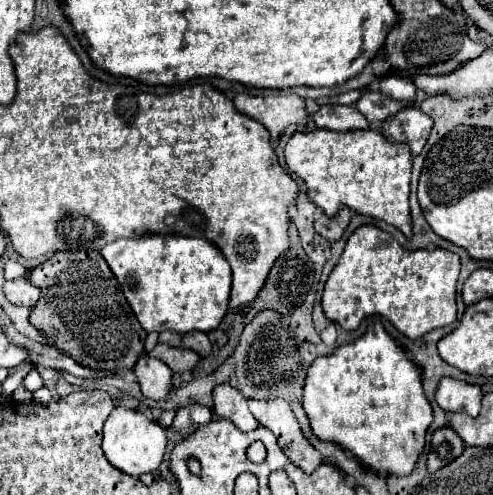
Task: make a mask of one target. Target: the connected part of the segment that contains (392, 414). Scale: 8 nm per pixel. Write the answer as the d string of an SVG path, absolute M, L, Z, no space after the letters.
M381 322L373 324L373 330L365 330L365 334L355 342L335 348L327 356L319 356L309 366L303 386L303 410L317 438L337 442L351 450L355 458L371 470L397 476L405 476L413 470L415 460L425 446L425 432L433 422L431 404L421 388L419 370L409 362L403 348L385 332Z

